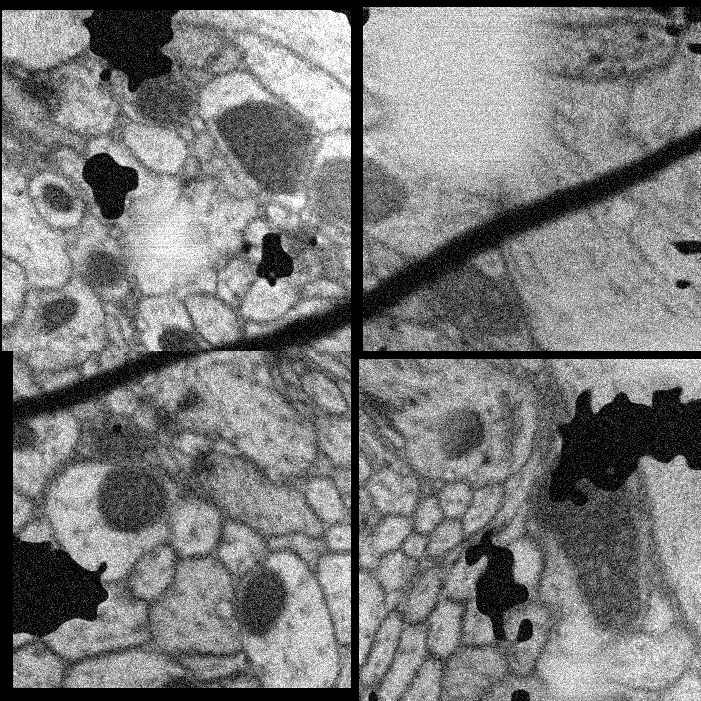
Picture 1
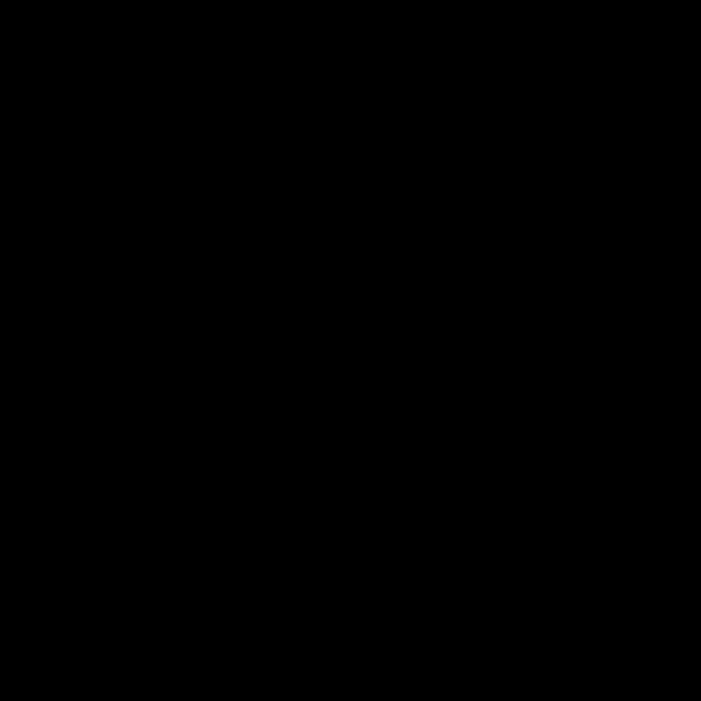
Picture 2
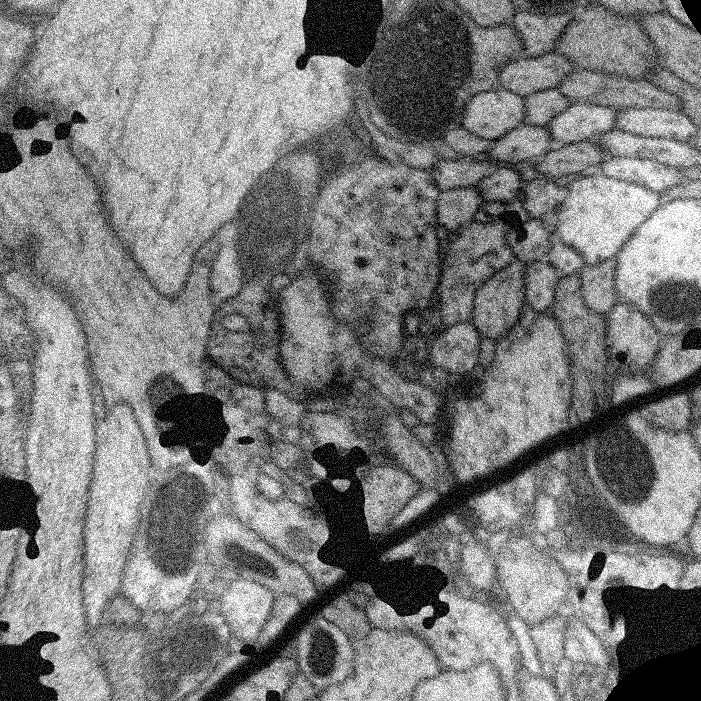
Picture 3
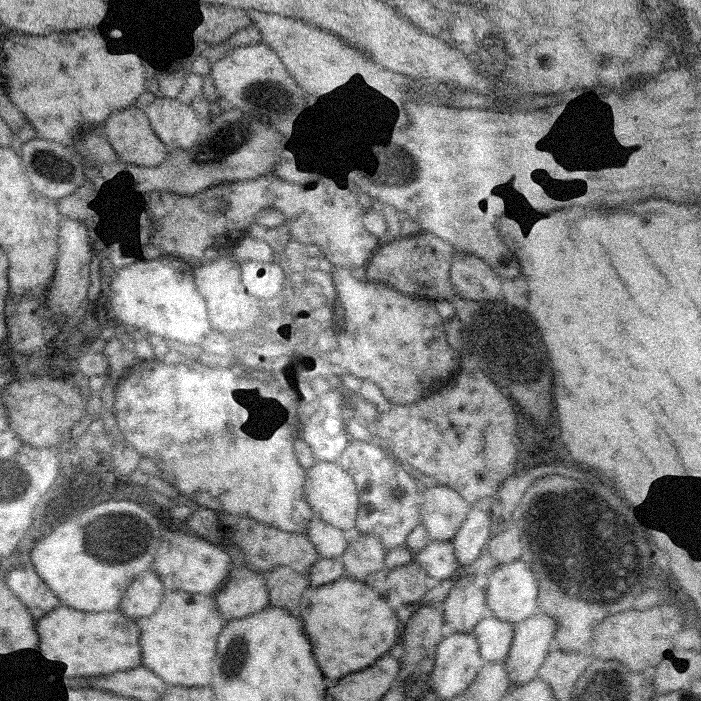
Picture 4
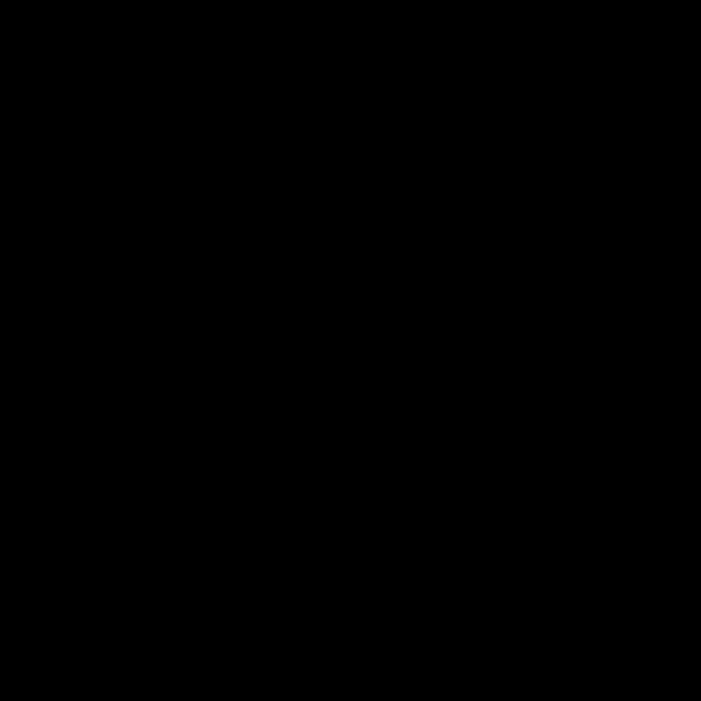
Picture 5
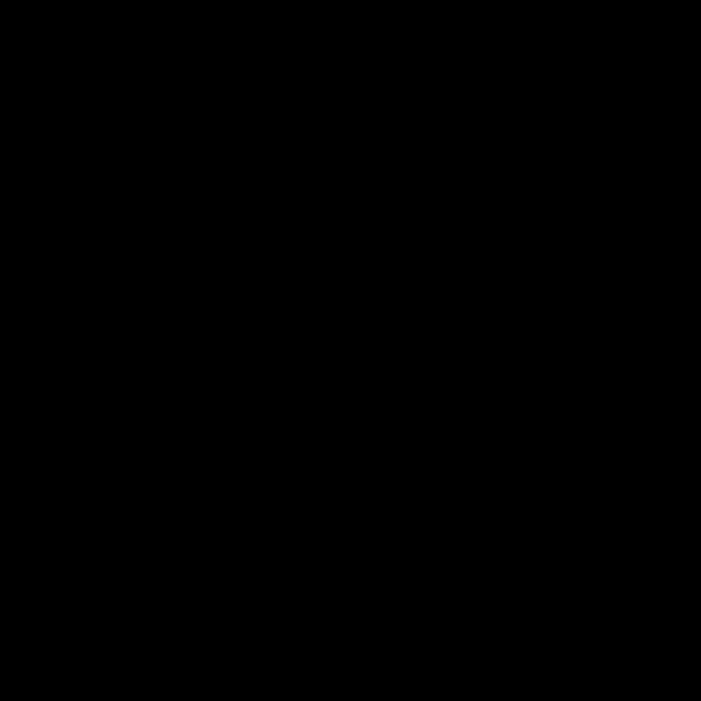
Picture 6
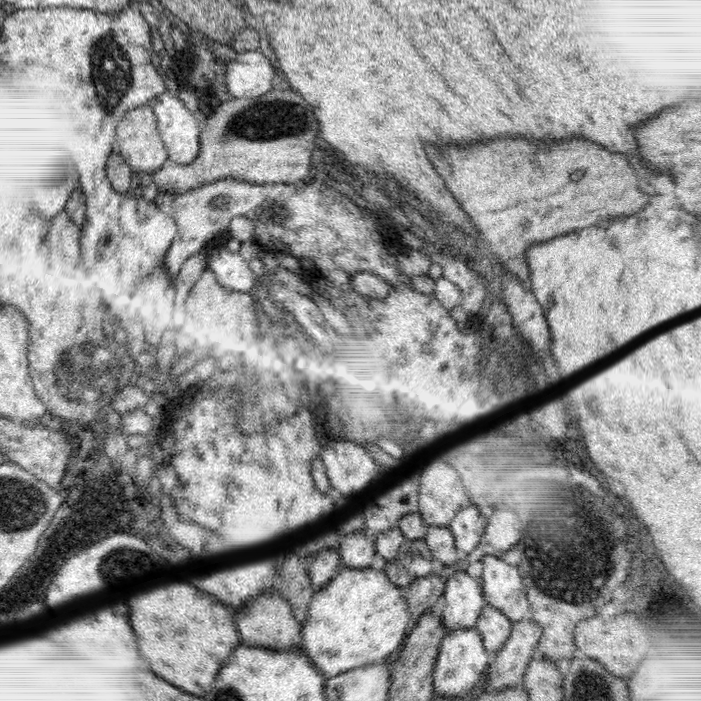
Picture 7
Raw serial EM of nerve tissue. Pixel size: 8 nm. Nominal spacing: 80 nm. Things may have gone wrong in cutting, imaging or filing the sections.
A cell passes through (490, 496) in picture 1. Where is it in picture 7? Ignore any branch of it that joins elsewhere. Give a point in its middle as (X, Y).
(467, 529)

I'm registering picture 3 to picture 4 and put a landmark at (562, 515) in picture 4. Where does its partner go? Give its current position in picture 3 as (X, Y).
(409, 103)

